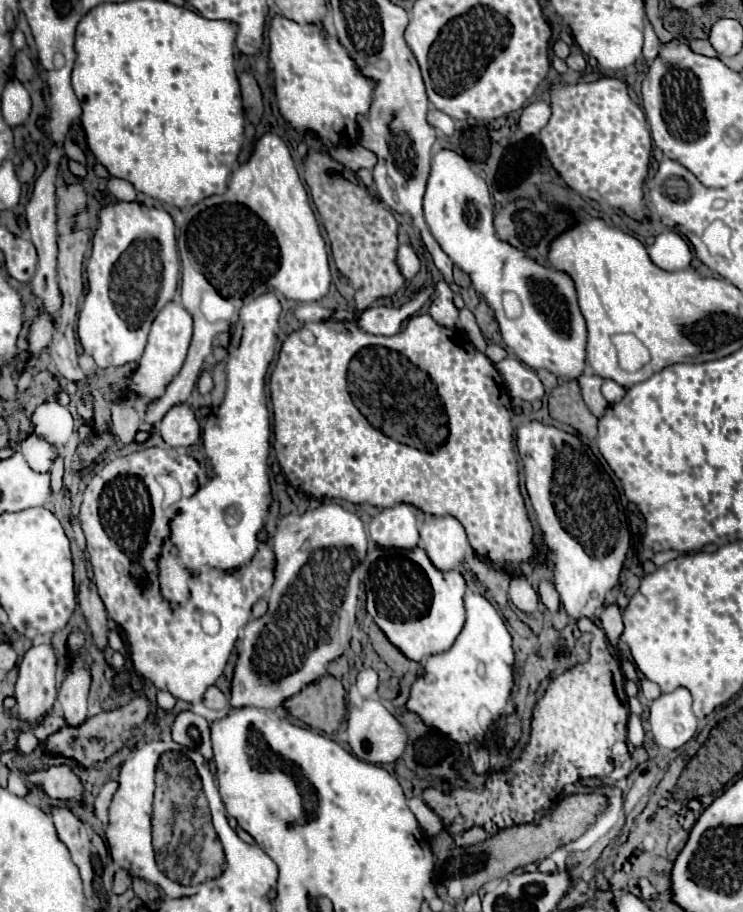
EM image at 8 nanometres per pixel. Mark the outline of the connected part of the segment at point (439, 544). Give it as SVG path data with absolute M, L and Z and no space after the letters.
M426 515L420 527L420 545L440 571L456 569L464 561L466 549L470 547L464 527L452 515Z

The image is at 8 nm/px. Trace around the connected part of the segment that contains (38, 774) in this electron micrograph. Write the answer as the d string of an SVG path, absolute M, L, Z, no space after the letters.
M50 767L46 771L34 771L28 775L50 797L56 799L82 799L82 783L70 771L70 767Z

